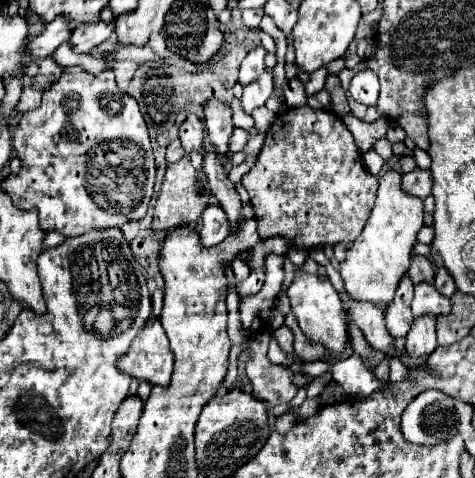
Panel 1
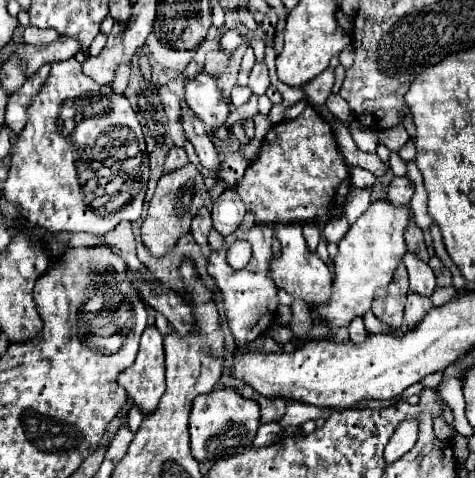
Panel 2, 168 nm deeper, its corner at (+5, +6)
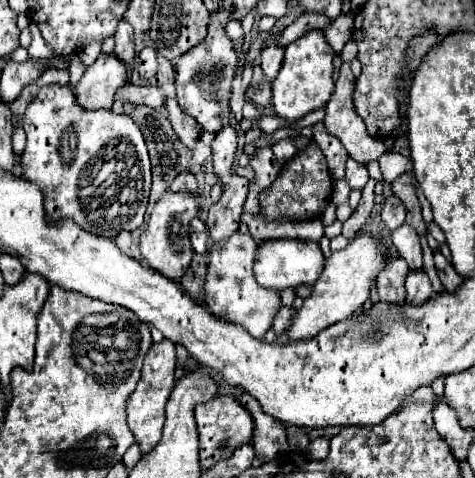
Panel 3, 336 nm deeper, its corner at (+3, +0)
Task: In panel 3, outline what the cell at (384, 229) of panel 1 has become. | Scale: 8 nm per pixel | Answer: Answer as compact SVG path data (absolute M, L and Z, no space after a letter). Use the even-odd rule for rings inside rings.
M358 234L350 240L350 244L340 250L332 252L330 258L324 264L324 270L320 278L316 280L312 294L304 300L302 308L296 312L290 328L286 330L286 336L294 342L298 340L310 340L324 328L346 320L352 316L354 310L362 308L362 304L368 300L372 284L376 282L378 272L382 270L382 264L386 262L386 246L378 236L372 234Z

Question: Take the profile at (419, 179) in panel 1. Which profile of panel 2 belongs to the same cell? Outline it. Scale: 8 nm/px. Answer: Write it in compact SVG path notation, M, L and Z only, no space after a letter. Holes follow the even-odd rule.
M394 176L388 188L388 200L392 204L410 204L414 194L414 182L406 176Z

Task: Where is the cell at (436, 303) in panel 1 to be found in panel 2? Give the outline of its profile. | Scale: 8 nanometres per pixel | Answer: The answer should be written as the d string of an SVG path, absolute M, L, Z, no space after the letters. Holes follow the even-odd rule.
M406 254L404 264L406 264L408 276L410 276L410 290L420 296L430 298L436 288L436 278L432 274L432 268L426 262L418 262L418 258L414 254Z

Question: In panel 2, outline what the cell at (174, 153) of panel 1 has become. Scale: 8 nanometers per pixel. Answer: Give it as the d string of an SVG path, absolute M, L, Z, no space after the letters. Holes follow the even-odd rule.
M174 146L174 148L168 152L168 156L166 156L166 162L164 162L164 172L172 170L172 168L180 168L180 166L184 166L186 162L188 162L188 158L186 158L184 148Z

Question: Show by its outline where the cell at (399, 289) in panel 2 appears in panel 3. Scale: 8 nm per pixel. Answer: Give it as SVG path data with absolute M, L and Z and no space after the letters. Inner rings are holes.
M402 258L390 260L384 270L380 270L376 278L376 290L380 300L390 300L390 302L404 302L406 300L406 290L404 290L404 280L406 280L408 264Z

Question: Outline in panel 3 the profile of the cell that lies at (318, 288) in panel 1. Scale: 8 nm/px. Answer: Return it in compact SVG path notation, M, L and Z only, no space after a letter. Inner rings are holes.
M278 238L278 240L262 240L258 244L256 262L254 262L254 276L258 284L272 290L284 288L298 288L302 284L314 284L318 274L322 274L324 256L316 242L310 240L292 240L292 238Z

